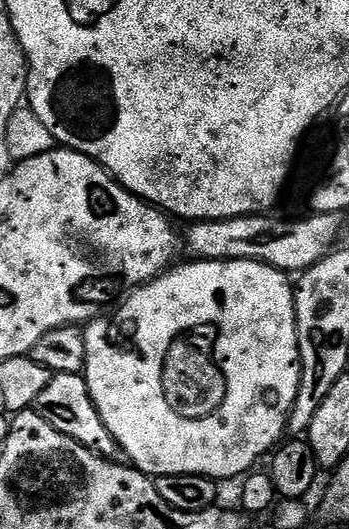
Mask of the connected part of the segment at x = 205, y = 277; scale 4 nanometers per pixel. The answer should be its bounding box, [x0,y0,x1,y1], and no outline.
[83,259,301,481]

